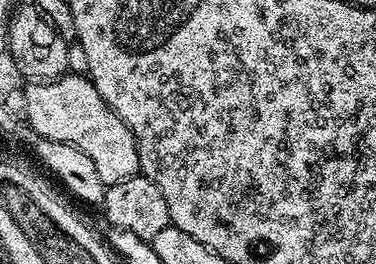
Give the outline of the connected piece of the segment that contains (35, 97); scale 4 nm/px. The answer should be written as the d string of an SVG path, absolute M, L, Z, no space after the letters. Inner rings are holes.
M67 72L57 81L36 81L27 84L24 90L28 99L26 121L37 136L80 147L80 151L96 163L96 171L106 186L139 176L136 139L120 115L116 115L100 91L96 91L89 76Z

